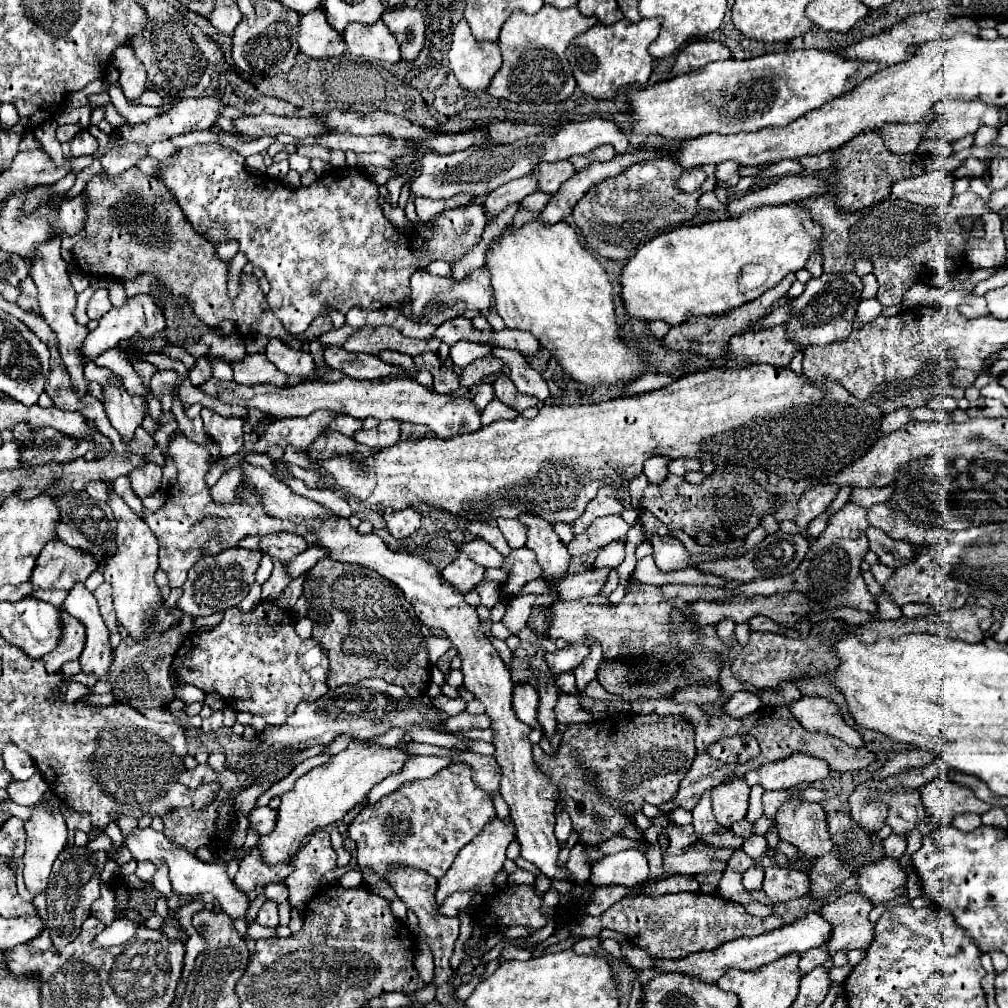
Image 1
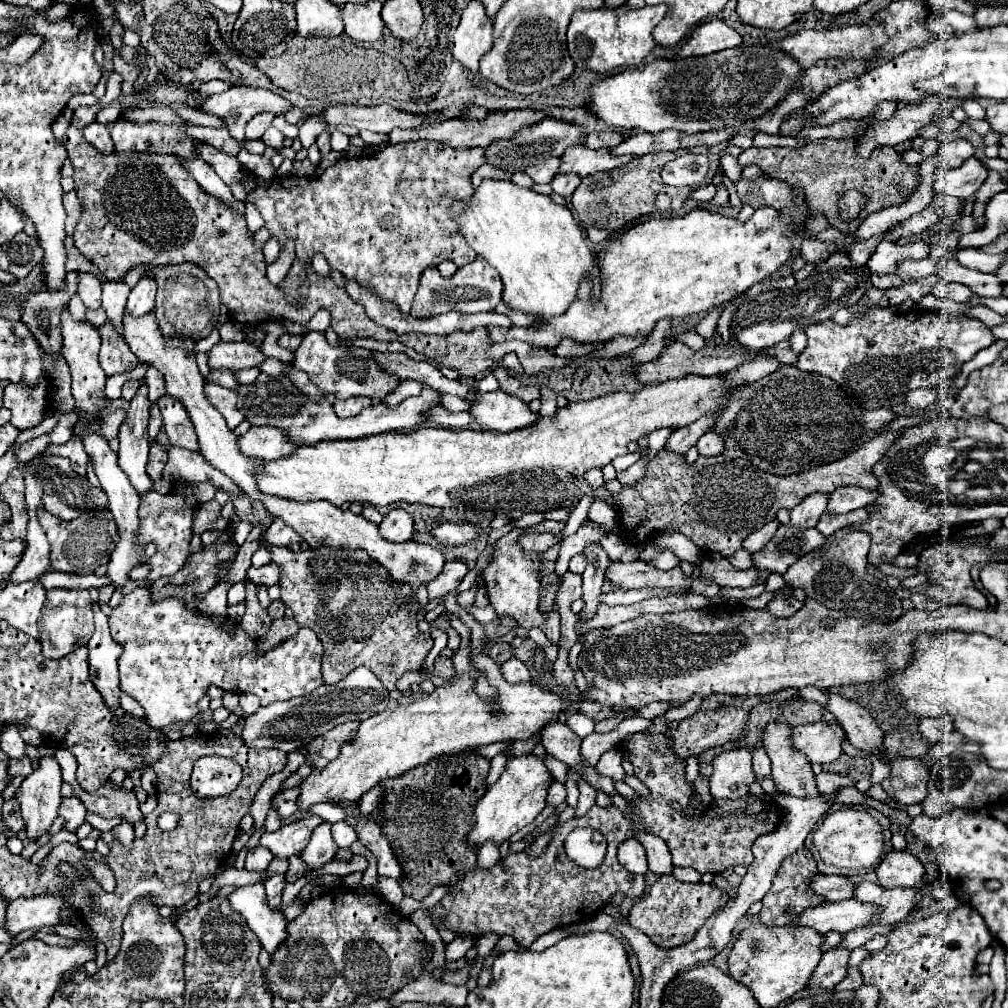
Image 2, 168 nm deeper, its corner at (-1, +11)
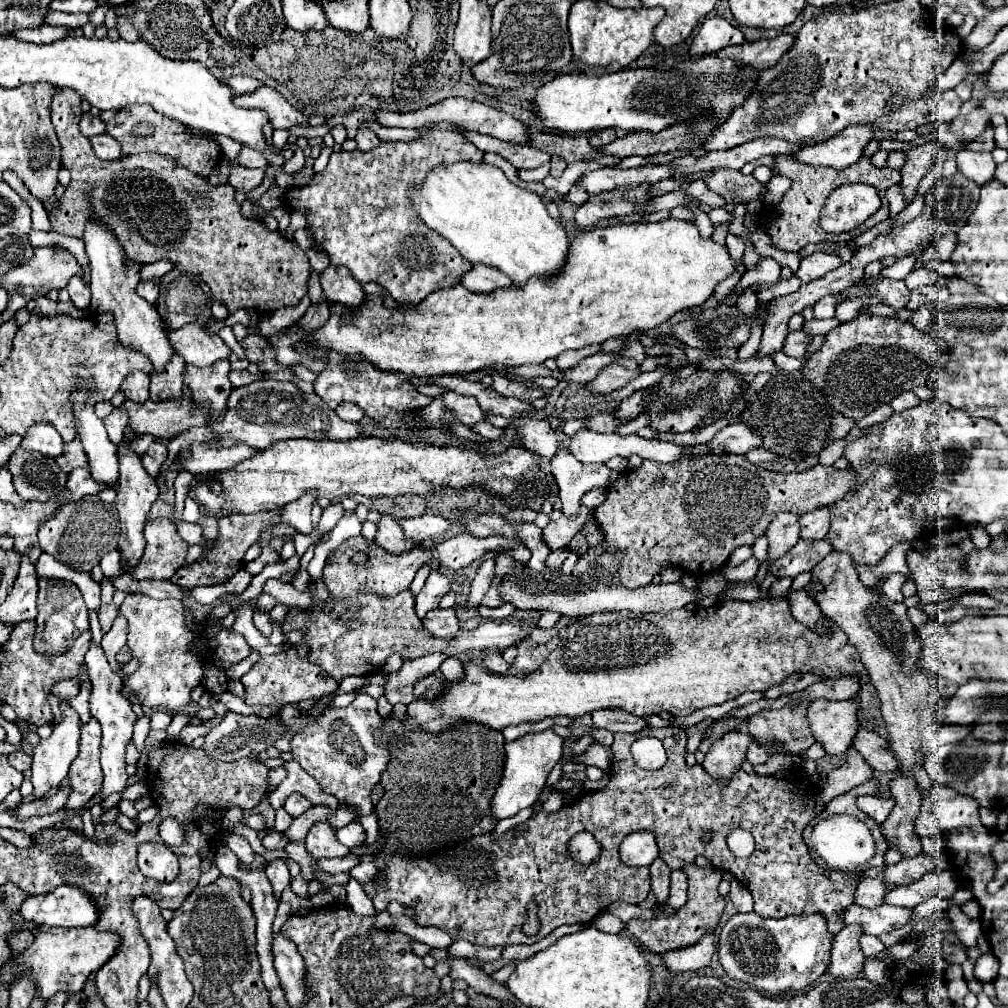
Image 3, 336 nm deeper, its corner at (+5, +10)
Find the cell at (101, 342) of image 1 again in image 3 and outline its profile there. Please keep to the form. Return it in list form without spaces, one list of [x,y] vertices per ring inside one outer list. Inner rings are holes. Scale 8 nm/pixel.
[[[161,278],[151,280],[140,280],[137,285],[137,294],[141,298],[145,298],[147,302],[155,302],[155,298],[159,296]]]

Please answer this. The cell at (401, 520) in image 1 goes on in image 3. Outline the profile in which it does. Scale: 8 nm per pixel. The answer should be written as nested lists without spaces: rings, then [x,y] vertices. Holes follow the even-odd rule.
[[[385,514],[385,516],[379,520],[375,542],[377,542],[381,548],[385,548],[389,554],[401,554],[401,552],[407,552],[407,550],[413,548],[411,542],[405,540],[403,528],[399,526],[399,522],[397,522],[393,516],[389,516],[389,514]]]

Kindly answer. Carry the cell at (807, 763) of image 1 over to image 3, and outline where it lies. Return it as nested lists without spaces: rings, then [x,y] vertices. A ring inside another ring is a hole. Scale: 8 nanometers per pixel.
[[[843,700],[843,702],[813,702],[809,704],[807,710],[807,720],[809,720],[809,728],[815,736],[815,742],[823,744],[825,754],[845,754],[847,748],[851,746],[851,740],[855,736],[855,730],[859,726],[857,722],[857,702],[851,704],[851,700]]]

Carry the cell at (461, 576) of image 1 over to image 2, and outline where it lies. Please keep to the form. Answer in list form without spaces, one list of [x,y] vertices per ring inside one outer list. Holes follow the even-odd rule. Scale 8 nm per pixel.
[[[449,561],[443,571],[427,585],[429,591],[429,599],[437,599],[443,597],[449,591],[455,591],[457,585],[463,581],[463,577],[467,575],[467,565],[463,561]]]

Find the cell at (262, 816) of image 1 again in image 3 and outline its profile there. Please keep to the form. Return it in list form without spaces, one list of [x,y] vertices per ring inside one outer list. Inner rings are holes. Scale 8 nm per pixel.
[[[291,794],[287,800],[285,800],[285,806],[287,814],[291,814],[293,818],[297,818],[299,814],[303,814],[305,810],[311,808],[311,802],[307,802],[307,798],[303,798],[301,794]]]

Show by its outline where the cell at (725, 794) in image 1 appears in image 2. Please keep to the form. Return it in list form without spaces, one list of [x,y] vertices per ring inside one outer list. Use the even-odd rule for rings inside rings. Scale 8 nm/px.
[[[745,747],[723,751],[713,761],[711,795],[717,799],[741,799],[755,781],[751,767],[751,751]]]

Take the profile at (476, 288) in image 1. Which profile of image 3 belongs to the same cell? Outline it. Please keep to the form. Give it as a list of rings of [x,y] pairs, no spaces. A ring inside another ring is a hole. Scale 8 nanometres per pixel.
[[[473,266],[469,272],[465,272],[461,276],[461,286],[467,288],[469,292],[477,292],[477,294],[491,294],[499,288],[509,288],[511,280],[501,274],[495,268],[489,266]]]

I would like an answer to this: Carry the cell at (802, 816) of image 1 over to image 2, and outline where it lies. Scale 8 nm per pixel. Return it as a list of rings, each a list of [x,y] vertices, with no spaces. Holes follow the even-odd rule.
[[[769,723],[763,729],[763,747],[773,763],[773,781],[779,793],[795,797],[817,795],[815,775],[805,753],[797,753],[791,741],[791,727],[785,723]]]

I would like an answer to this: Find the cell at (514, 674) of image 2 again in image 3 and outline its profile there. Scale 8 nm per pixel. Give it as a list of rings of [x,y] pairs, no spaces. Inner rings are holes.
[[[497,652],[489,654],[487,658],[485,658],[485,654],[483,654],[483,666],[487,666],[487,670],[491,670],[491,672],[495,672],[495,674],[507,674],[507,670],[509,670],[509,664],[507,664],[507,662],[503,660],[503,656],[497,654]]]

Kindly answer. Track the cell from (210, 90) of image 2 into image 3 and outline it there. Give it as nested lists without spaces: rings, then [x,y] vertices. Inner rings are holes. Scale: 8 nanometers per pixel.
[[[233,76],[233,78],[229,78],[225,84],[227,84],[235,94],[251,92],[251,90],[255,90],[255,88],[259,88],[259,86],[261,86],[261,82],[259,82],[259,80],[249,78],[249,76]]]

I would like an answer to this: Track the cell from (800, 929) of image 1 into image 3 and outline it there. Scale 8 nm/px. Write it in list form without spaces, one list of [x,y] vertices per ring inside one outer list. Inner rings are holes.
[[[851,904],[841,912],[841,922],[845,926],[857,924],[861,926],[863,934],[873,934],[873,936],[899,928],[907,924],[909,918],[911,918],[911,910],[903,910],[899,906],[889,906],[889,904],[881,904],[875,908],[863,908],[863,906]]]

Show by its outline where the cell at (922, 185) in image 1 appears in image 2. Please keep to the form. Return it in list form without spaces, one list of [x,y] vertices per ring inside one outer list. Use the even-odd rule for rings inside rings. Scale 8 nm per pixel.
[[[969,157],[961,167],[951,171],[937,171],[937,193],[953,197],[971,197],[987,179],[987,169],[977,157]]]

